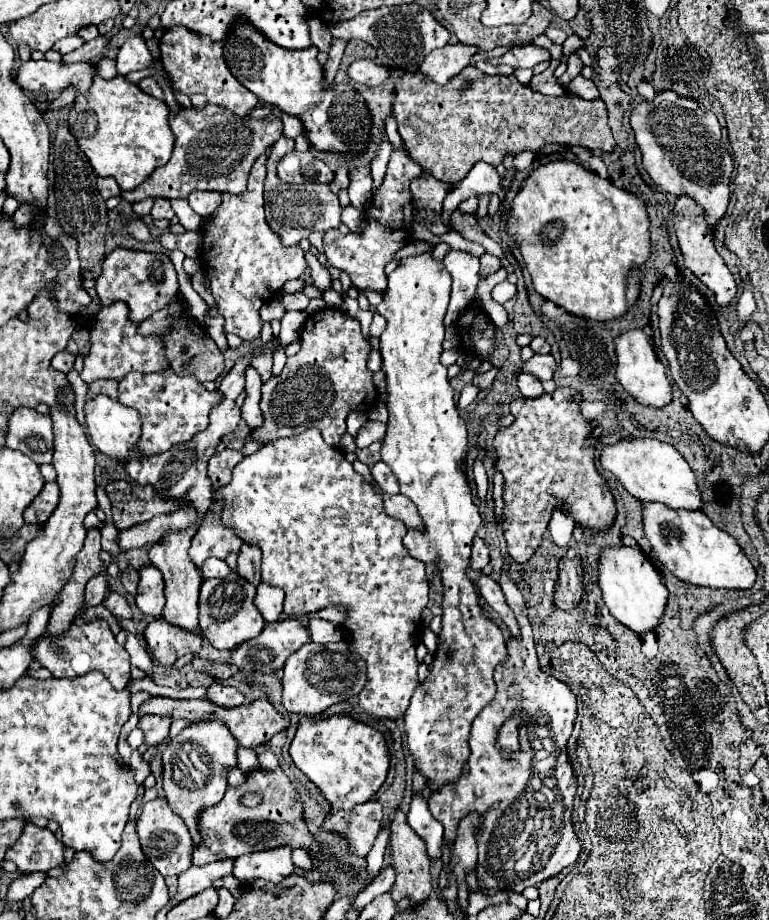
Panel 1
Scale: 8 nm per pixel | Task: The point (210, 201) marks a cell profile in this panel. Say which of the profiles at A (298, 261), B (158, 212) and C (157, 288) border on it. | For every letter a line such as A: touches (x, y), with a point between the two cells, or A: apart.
A: touches (219, 204)
B: apart
C: apart

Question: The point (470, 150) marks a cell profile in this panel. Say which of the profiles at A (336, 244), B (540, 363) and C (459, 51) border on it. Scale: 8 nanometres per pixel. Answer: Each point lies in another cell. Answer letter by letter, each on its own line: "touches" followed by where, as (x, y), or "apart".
A: touches (411, 158)
B: apart
C: touches (443, 83)

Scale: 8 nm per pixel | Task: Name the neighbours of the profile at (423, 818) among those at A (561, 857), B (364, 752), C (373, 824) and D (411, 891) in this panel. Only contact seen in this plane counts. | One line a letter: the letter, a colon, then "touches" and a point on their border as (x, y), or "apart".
A: touches (436, 819)
B: apart
C: apart
D: touches (419, 836)

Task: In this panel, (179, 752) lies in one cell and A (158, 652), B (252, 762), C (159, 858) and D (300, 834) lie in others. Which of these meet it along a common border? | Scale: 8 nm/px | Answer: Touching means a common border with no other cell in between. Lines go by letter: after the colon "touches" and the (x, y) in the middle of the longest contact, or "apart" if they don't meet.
A: apart
B: touches (237, 755)
C: touches (181, 819)
D: touches (202, 811)

